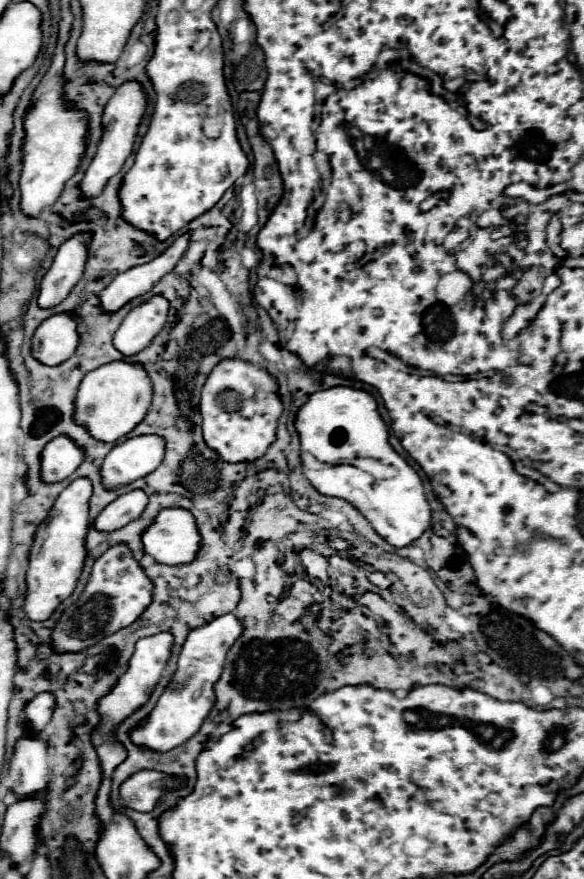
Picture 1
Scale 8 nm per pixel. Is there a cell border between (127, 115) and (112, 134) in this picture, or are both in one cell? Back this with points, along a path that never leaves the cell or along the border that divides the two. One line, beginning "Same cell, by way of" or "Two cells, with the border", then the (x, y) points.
Same cell, by way of (120, 126)

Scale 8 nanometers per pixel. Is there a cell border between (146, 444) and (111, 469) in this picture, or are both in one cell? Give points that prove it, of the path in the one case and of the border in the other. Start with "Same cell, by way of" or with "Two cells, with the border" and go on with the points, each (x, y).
Same cell, by way of (125, 453)

